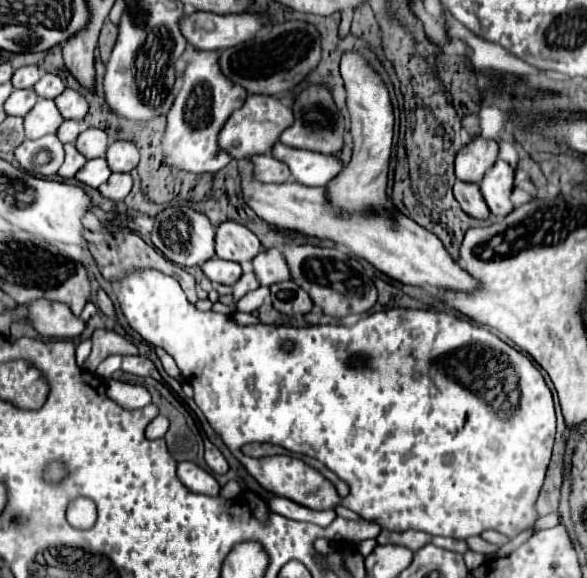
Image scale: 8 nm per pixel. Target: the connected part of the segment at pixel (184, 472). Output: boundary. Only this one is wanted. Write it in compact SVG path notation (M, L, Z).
M183 461L177 467L177 477L181 479L181 483L191 489L193 493L203 493L203 495L219 495L219 483L215 481L215 477L211 473L207 473L205 469L201 469L199 465L191 463L191 461Z

